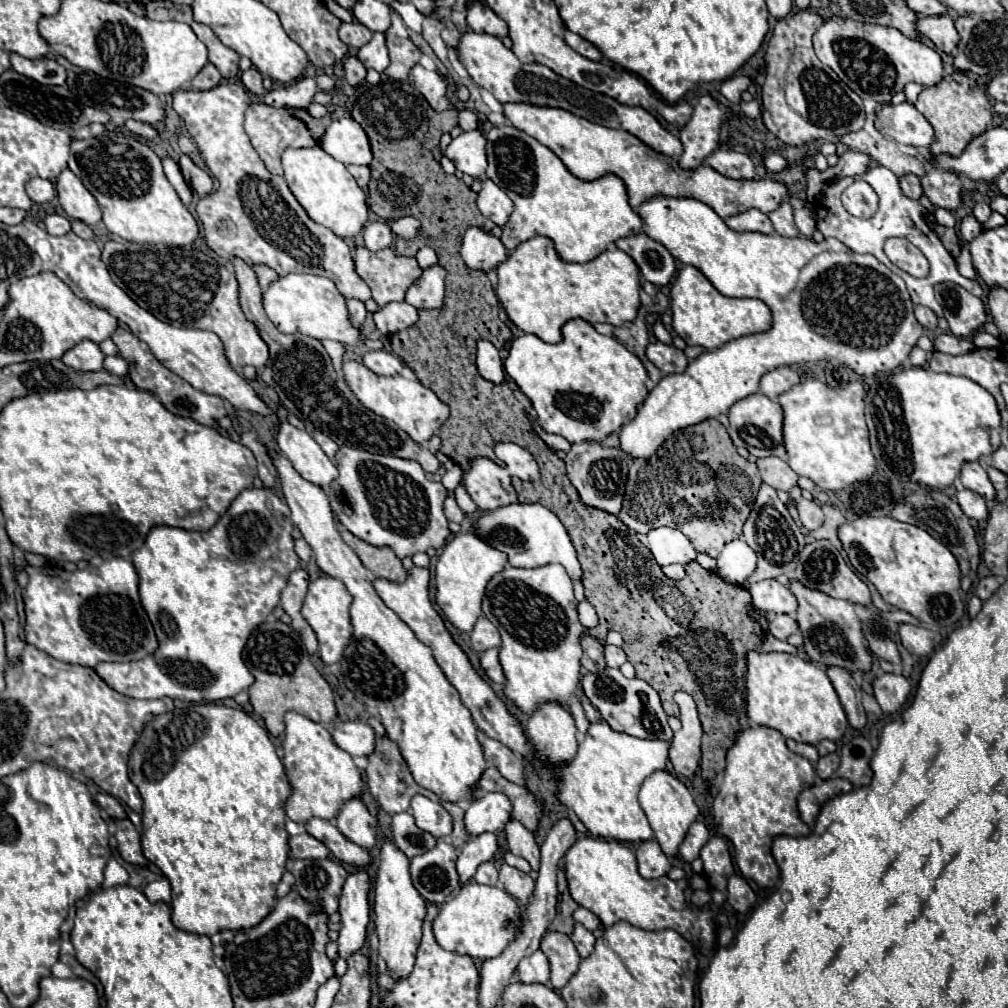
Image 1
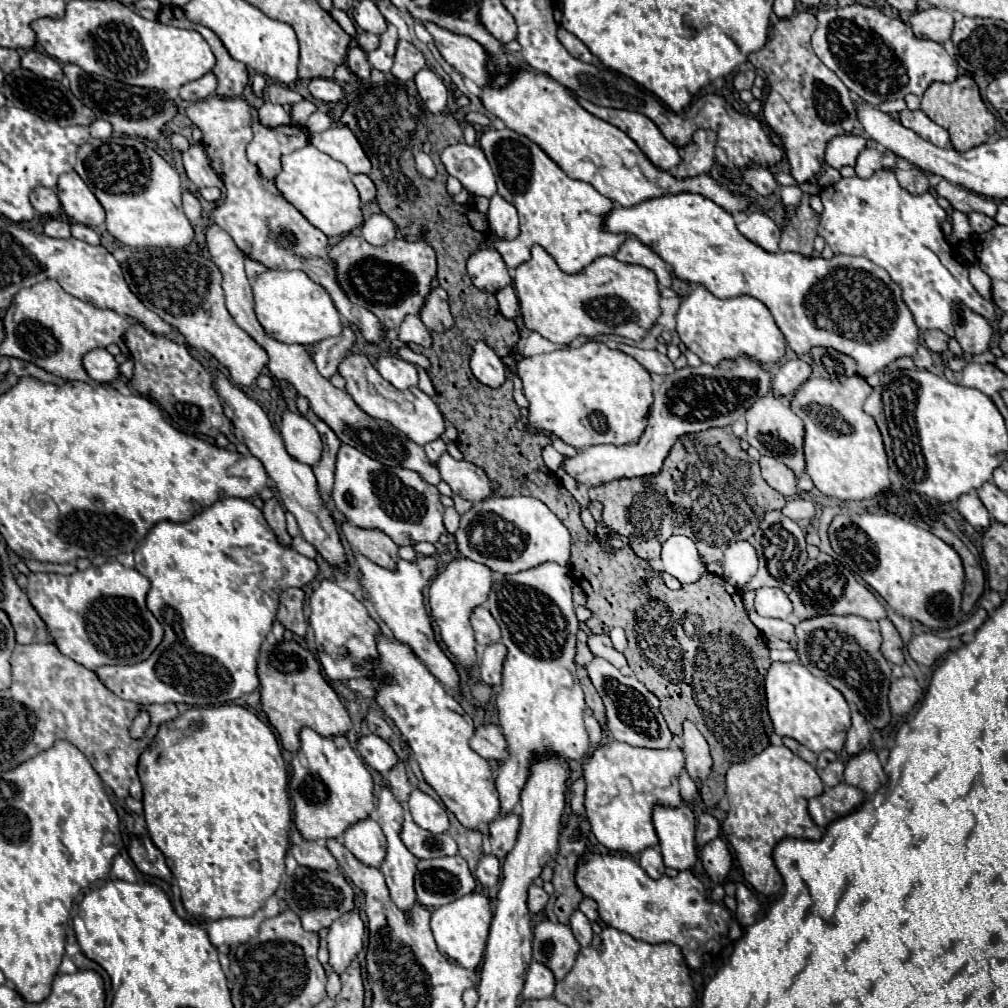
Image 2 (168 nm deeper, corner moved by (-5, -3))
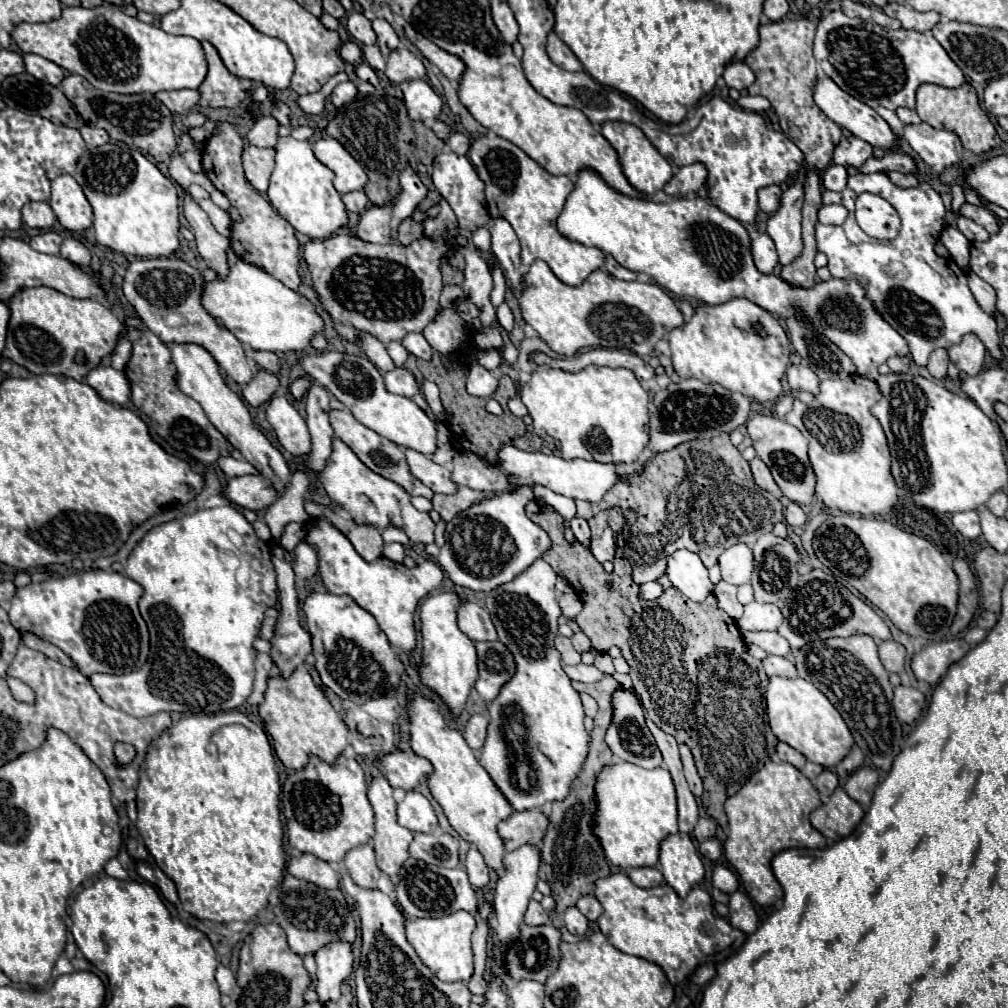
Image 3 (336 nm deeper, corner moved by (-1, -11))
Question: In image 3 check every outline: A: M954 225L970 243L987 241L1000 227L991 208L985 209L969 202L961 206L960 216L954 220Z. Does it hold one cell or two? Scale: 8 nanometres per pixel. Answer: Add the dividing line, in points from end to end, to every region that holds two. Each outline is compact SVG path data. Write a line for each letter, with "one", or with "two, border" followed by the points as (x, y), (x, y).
A: two, border (960, 215), (964, 215), (978, 223), (989, 235)

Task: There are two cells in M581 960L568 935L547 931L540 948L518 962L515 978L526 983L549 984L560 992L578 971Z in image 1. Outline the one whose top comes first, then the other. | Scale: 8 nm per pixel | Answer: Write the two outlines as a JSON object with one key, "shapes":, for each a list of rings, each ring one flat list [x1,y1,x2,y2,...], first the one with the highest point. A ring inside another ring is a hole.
{"shapes":[[[547,931,539,949,548,957,550,964,549,986,560,992,572,975,578,971,582,957,565,933]],[[539,948,531,955,523,957,518,962,515,978,526,983,549,984,550,964,548,957]]]}

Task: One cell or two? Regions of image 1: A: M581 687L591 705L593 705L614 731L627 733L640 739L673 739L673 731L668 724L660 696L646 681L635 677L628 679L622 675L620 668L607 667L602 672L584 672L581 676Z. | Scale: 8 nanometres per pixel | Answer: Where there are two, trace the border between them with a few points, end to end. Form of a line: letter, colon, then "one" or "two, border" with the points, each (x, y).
A: one

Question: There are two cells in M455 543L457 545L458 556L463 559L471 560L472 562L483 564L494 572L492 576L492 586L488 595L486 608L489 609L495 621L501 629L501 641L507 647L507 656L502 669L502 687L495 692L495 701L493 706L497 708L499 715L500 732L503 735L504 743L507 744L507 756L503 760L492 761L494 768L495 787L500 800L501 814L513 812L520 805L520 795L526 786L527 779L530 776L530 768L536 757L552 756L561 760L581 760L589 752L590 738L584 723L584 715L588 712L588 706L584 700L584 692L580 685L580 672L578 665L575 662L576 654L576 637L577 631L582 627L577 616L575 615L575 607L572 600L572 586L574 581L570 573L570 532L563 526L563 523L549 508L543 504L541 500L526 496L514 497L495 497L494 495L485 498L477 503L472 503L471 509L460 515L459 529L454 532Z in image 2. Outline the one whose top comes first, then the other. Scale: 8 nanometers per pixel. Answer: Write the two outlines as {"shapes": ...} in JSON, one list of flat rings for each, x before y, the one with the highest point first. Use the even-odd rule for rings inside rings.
{"shapes":[[[526,496,485,498,477,503,472,503,471,509,460,515,459,529,454,532,458,556,472,562,483,564,494,573,515,574,522,570,535,568,545,562,557,562,563,566,570,565,570,532,563,523,541,500]],[[545,562,515,574,492,576,492,586,486,608,489,609,501,629,501,641,507,647,502,669,502,687,495,692,493,706,499,715,500,732,507,744,507,756,492,761,495,787,500,800,501,814,513,812,520,805,520,795,530,776,530,768,536,757,552,756,561,760,581,760,589,752,590,738,584,723,588,706,580,685,580,672,575,662,577,631,582,627,572,600,574,581,570,566,557,562]]]}

